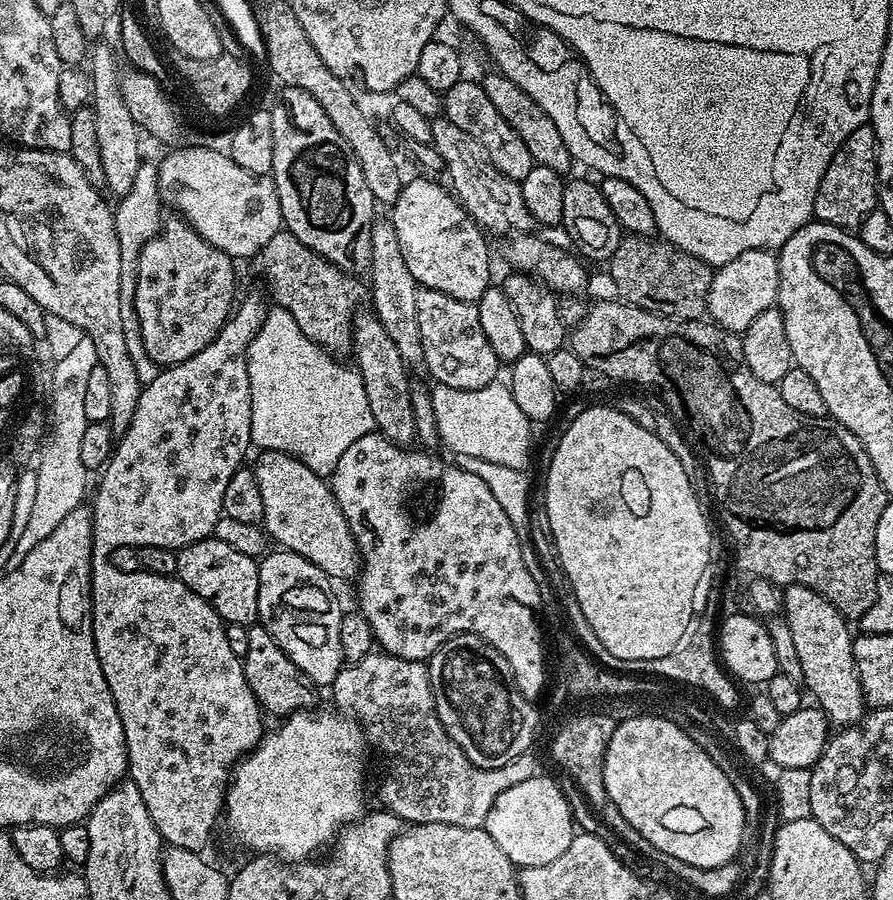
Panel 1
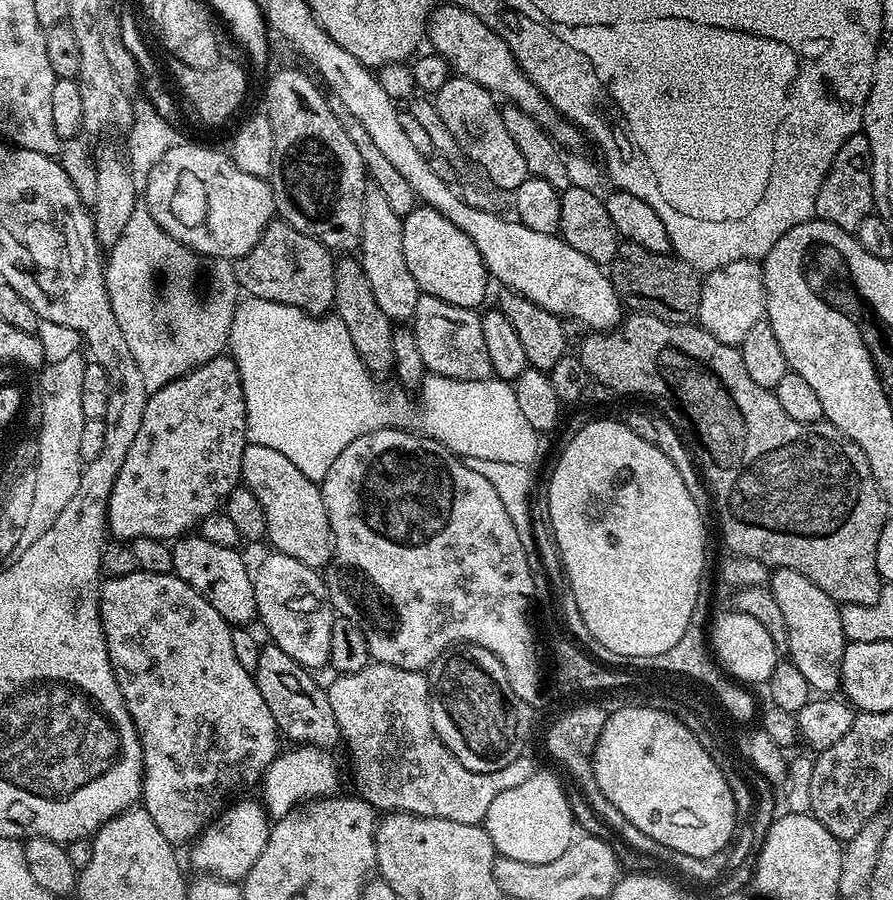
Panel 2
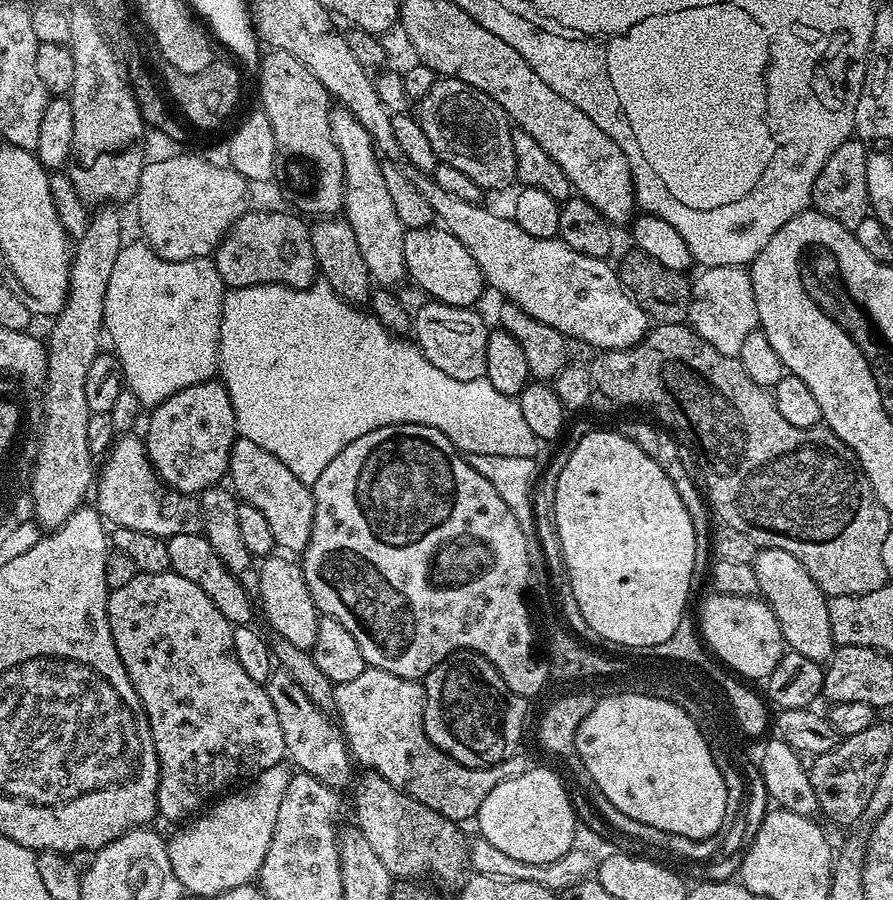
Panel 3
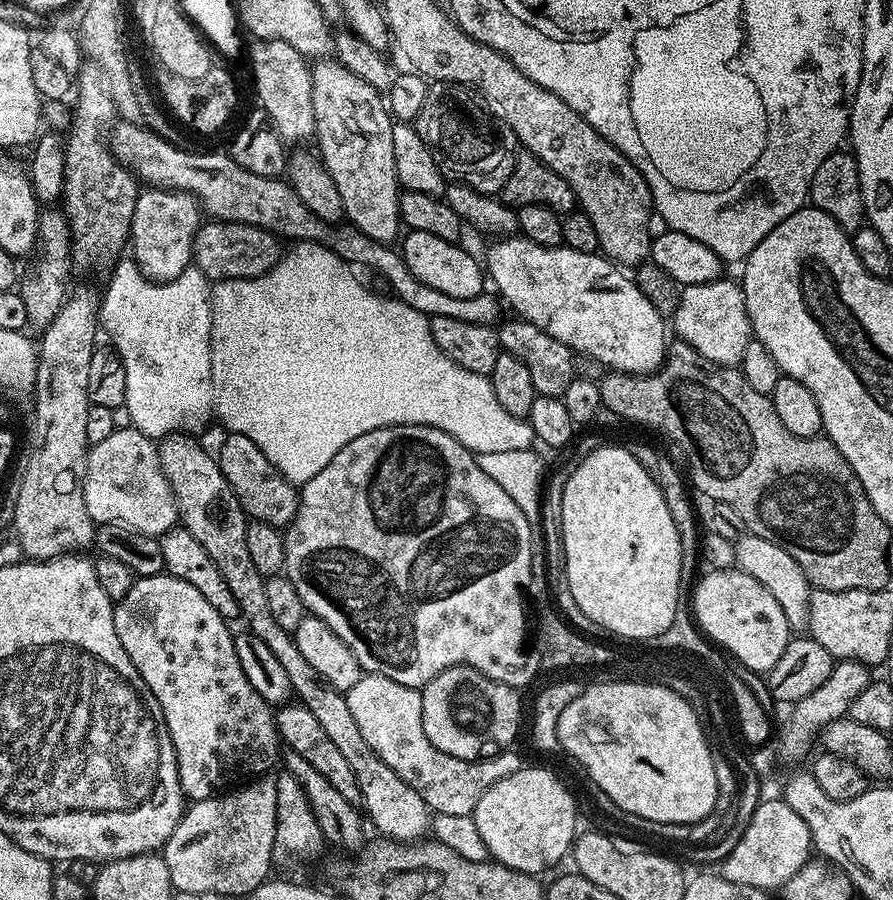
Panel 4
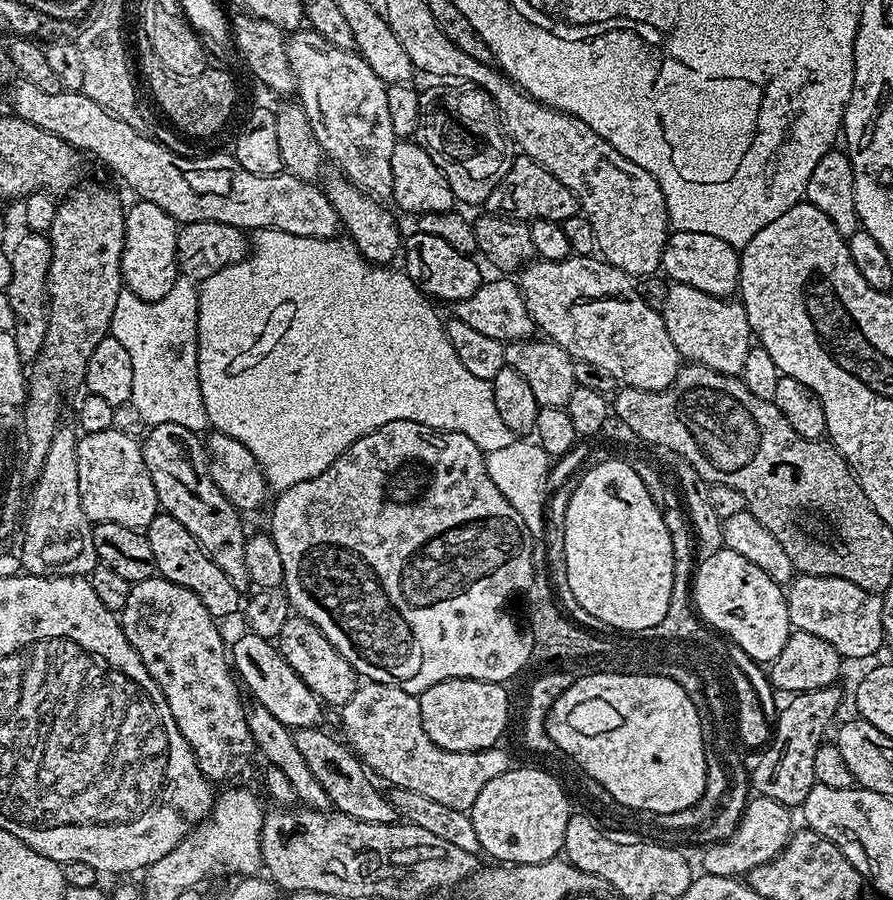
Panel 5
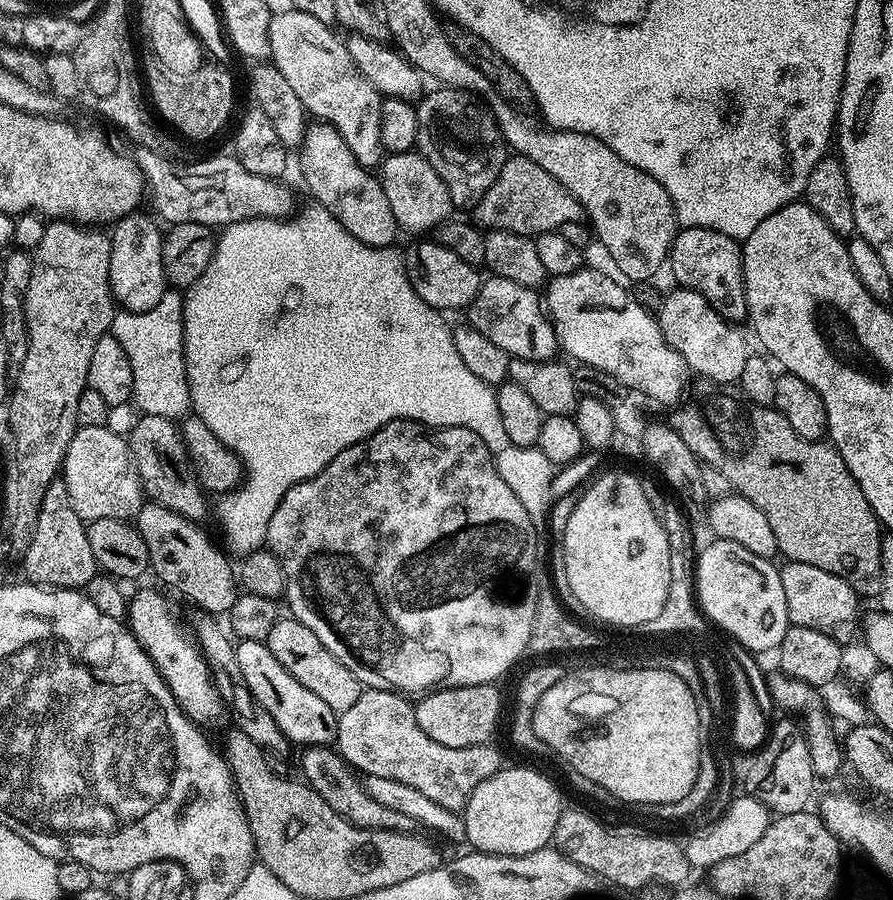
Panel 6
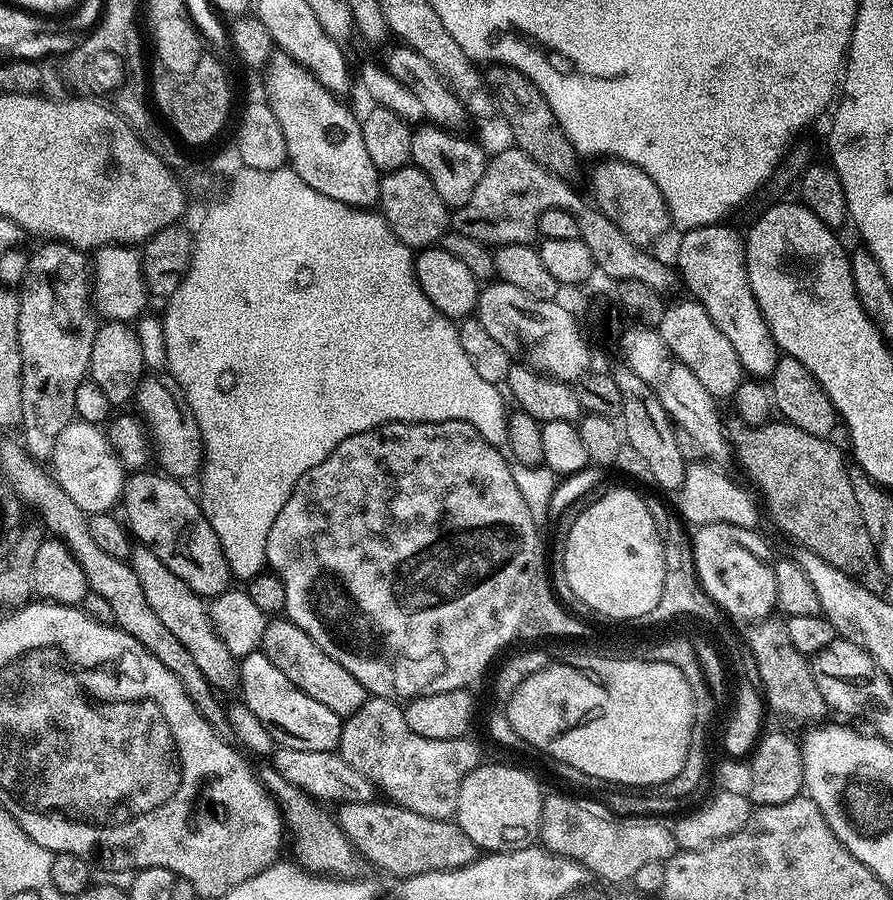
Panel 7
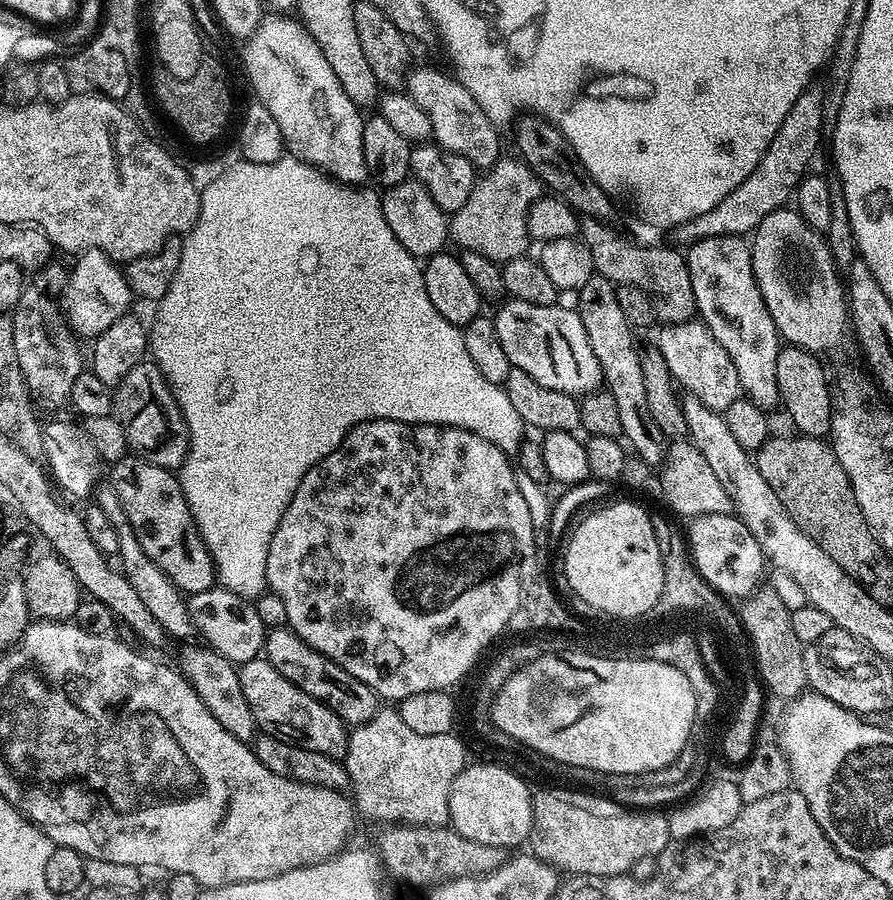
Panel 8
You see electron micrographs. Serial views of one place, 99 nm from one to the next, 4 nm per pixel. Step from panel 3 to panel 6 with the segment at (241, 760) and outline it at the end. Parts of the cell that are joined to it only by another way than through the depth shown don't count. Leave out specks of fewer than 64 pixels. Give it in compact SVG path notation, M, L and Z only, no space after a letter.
M142 590L129 601L128 626L144 652L155 663L156 669L166 681L180 708L195 724L207 726L221 710L220 696L212 684L211 669L193 641L186 640L165 598L152 591Z

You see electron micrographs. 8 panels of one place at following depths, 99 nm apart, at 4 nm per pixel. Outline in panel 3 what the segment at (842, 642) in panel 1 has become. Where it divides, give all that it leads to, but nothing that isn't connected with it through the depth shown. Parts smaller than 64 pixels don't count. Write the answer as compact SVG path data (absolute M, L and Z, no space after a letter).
M777 548L759 549L751 565L760 587L759 595L771 608L774 618L778 618L785 645L804 658L827 661L834 651L828 613L829 597L816 585L814 578L806 574L806 566L802 566L794 554L786 554L786 550Z

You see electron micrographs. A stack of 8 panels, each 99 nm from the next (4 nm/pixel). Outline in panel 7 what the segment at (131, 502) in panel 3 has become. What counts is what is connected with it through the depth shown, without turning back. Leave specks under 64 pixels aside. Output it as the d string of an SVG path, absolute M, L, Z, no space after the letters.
M73 419L58 436L50 463L50 472L56 484L62 486L66 494L70 494L74 506L78 506L85 514L112 512L115 504L117 507L121 503L126 483L126 469L118 454L114 454L108 441L108 433L101 425Z

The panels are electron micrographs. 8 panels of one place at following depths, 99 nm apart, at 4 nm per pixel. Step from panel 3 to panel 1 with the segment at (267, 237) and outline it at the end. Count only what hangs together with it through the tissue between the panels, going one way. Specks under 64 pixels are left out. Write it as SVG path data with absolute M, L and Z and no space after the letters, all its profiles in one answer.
M287 230L274 234L274 238L270 238L270 242L256 253L254 263L268 283L267 295L289 312L308 338L336 354L347 353L351 349L352 317L358 311L351 275L341 272L338 266L312 252L310 246L298 242L298 238Z

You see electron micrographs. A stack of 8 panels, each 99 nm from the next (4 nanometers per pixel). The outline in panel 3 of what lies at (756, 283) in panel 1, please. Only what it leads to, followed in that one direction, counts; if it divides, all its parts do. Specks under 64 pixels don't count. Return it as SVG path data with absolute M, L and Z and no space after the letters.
M744 266L704 268L700 277L692 280L692 305L687 323L718 354L739 357L742 342L758 328L758 310L754 302L752 273Z

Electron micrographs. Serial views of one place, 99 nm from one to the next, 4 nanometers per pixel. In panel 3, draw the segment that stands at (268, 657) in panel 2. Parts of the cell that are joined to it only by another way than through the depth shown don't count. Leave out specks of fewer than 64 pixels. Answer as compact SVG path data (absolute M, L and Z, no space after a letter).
M273 671L266 685L270 702L274 702L274 714L278 714L278 726L282 726L282 738L287 759L299 771L313 775L326 786L343 790L354 780L352 776L353 757L350 755L348 742L344 738L341 725L335 719L331 720L325 709L314 706L306 690L298 686L289 672Z

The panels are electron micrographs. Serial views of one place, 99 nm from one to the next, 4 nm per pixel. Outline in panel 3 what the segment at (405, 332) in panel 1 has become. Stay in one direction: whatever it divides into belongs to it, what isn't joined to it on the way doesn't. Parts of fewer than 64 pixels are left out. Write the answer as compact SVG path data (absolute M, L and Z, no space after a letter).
M343 106L333 107L330 111L330 130L334 134L334 142L342 154L342 166L344 167L344 206L346 219L354 230L354 238L358 238L358 250L362 250L362 259L366 261L368 275L381 288L395 289L396 284L405 283L408 275L406 266L406 254L404 253L404 224L394 211L394 201L390 199L390 193L386 190L386 178L382 176L380 169L382 160L378 155L378 149L371 134L358 122L352 111Z

